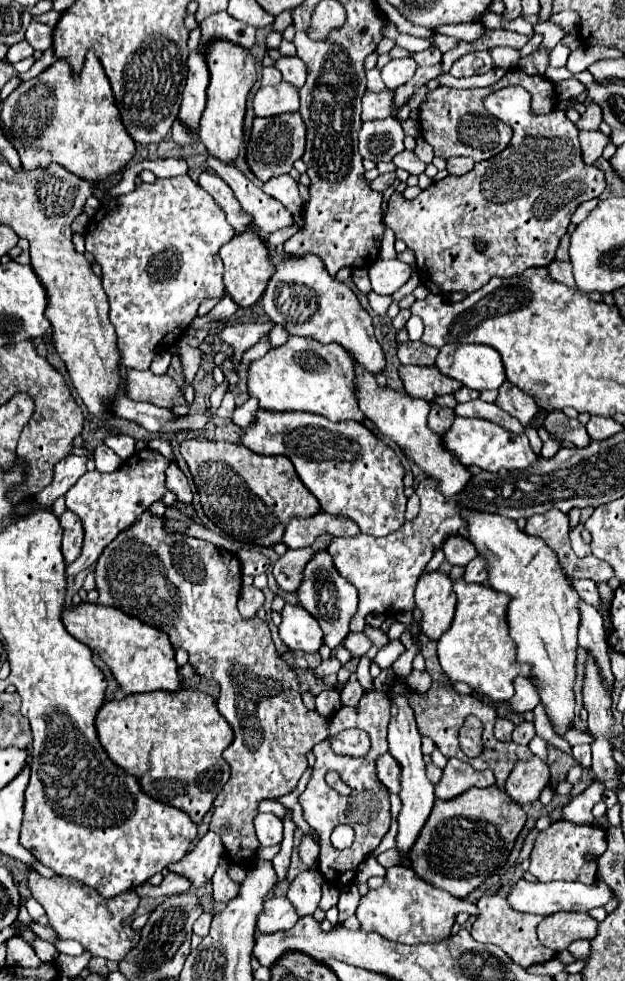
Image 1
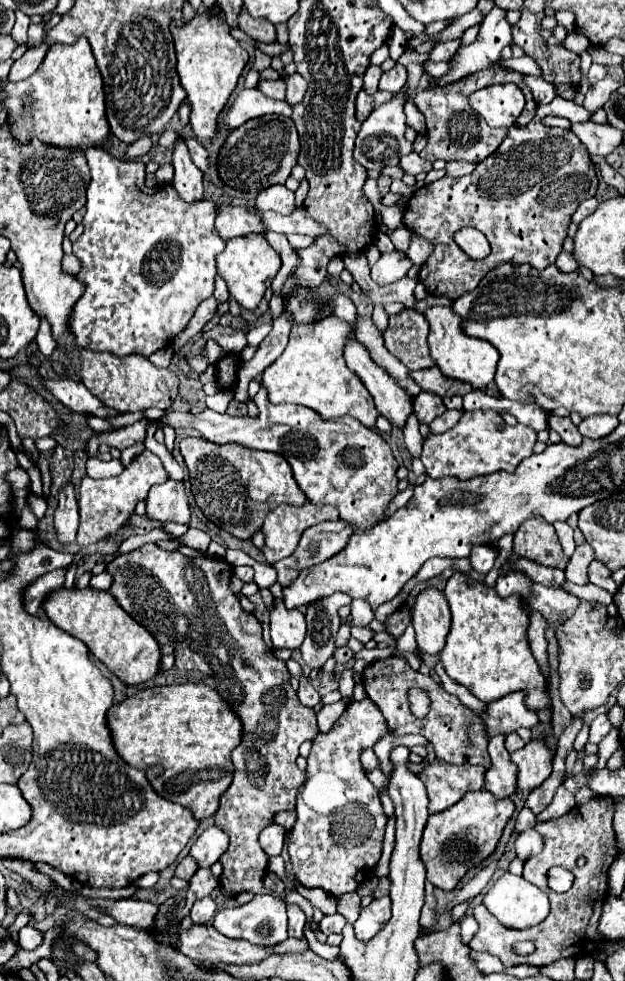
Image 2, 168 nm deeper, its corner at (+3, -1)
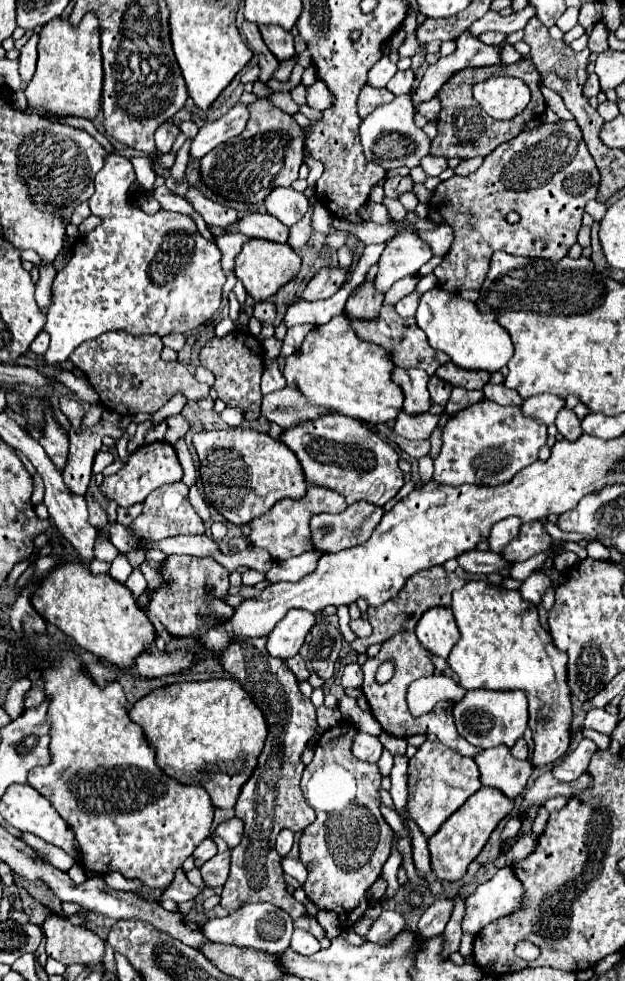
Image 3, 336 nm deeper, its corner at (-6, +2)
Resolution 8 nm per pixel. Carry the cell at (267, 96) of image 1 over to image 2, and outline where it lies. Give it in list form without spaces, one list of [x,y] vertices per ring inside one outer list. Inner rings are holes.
[[[242,89],[232,107],[228,109],[226,117],[224,117],[224,125],[226,129],[238,129],[240,125],[244,125],[246,121],[254,119],[254,117],[262,117],[268,113],[278,113],[278,115],[292,115],[292,107],[288,103],[282,101],[274,101],[264,97],[258,89]]]

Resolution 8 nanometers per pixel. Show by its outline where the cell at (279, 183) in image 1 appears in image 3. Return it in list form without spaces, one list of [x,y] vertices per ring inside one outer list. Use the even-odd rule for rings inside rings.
[[[275,188],[265,198],[265,208],[285,226],[293,226],[309,210],[309,200],[301,192],[295,192],[293,188]]]

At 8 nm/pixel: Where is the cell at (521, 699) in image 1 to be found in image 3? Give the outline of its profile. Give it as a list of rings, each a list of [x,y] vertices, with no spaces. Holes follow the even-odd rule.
[[[469,690],[455,706],[455,724],[459,734],[483,750],[507,744],[509,748],[523,736],[527,730],[527,696],[519,690],[515,692],[487,692],[487,690]]]

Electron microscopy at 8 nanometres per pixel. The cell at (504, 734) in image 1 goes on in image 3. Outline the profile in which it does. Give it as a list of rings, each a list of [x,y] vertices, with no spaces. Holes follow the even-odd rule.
[[[505,744],[481,750],[475,762],[481,772],[481,784],[501,790],[507,798],[517,798],[533,772],[531,764],[527,760],[517,760]]]

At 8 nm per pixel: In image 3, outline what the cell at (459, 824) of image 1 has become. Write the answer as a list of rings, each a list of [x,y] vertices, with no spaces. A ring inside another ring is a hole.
[[[479,788],[473,796],[467,798],[467,802],[451,814],[443,826],[429,838],[429,852],[431,852],[431,868],[439,876],[439,880],[445,882],[457,882],[467,872],[467,866],[481,854],[485,844],[489,842],[489,836],[497,828],[497,824],[511,814],[515,802],[503,792],[495,788]]]

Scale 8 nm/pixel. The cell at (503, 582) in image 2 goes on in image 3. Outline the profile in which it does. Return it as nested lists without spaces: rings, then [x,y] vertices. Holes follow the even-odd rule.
[[[539,554],[539,556],[531,557],[526,561],[514,563],[511,568],[510,577],[520,581],[528,578],[533,572],[541,568],[547,558],[549,558],[547,554]]]

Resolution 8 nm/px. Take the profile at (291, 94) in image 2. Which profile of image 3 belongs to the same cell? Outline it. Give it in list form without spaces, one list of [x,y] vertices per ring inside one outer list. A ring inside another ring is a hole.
[[[317,80],[313,86],[307,88],[307,104],[317,110],[331,106],[331,94],[327,92],[327,86],[321,80]]]

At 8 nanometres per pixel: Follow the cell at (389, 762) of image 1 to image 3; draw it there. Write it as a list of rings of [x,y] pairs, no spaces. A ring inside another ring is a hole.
[[[359,732],[359,740],[355,740],[355,748],[353,748],[355,758],[369,762],[369,764],[375,764],[381,758],[381,752],[383,752],[383,744],[379,742],[377,736]]]

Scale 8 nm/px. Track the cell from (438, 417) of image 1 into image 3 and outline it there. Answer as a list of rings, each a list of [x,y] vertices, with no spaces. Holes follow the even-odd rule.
[[[431,376],[429,394],[431,394],[431,404],[439,404],[445,408],[445,404],[449,402],[449,396],[451,396],[451,386],[447,382],[439,380],[437,376]]]

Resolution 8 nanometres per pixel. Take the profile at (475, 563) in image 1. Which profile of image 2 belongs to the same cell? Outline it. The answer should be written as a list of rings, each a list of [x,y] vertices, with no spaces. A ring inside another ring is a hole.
[[[476,545],[474,551],[470,553],[472,569],[476,569],[478,573],[486,575],[492,569],[494,561],[496,561],[496,551],[490,545]]]

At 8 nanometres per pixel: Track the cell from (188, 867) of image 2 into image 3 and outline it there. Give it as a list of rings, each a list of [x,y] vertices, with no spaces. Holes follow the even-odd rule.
[[[205,838],[205,840],[195,848],[195,852],[193,852],[195,866],[201,868],[201,866],[203,866],[207,860],[211,860],[215,854],[217,854],[217,846],[215,846],[215,842],[213,842],[211,838]]]

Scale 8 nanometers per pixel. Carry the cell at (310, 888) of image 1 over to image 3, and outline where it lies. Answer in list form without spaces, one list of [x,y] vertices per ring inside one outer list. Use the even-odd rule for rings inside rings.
[[[295,928],[293,932],[293,938],[291,938],[291,948],[299,954],[315,954],[321,950],[321,944],[319,940],[315,940],[315,936],[311,932],[307,932],[305,928]]]

